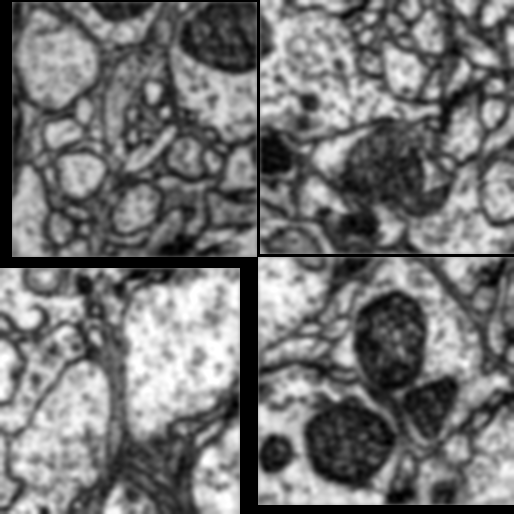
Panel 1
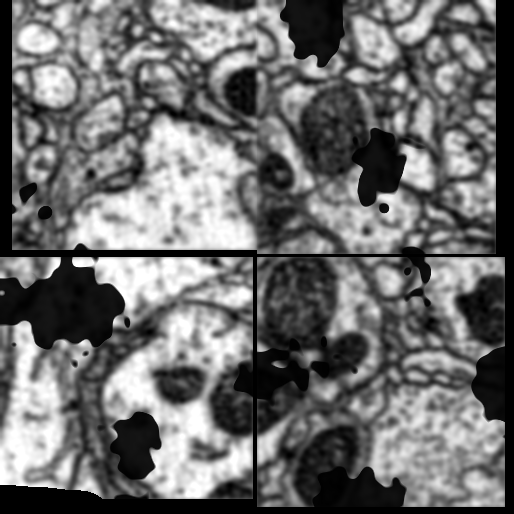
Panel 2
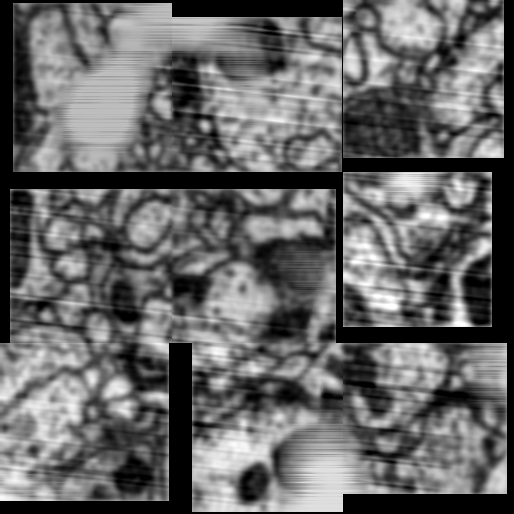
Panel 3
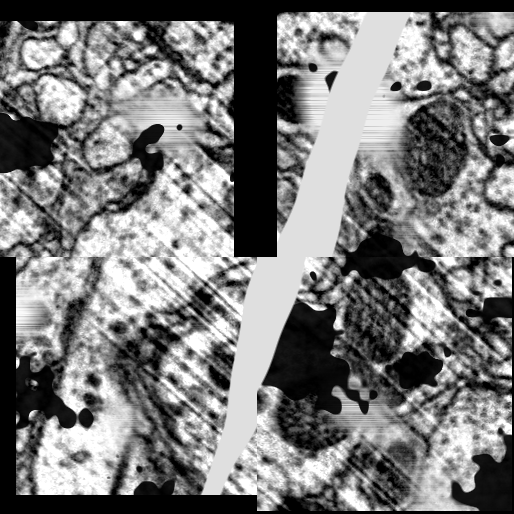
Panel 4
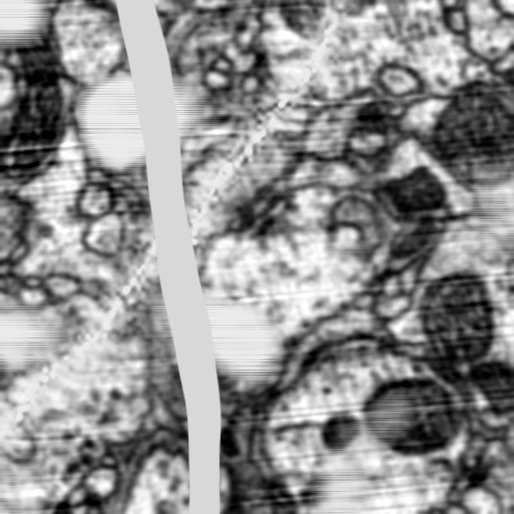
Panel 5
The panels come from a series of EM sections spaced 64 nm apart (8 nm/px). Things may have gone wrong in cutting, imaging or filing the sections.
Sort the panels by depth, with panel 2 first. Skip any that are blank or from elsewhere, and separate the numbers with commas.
2, 4, 1, 5, 3

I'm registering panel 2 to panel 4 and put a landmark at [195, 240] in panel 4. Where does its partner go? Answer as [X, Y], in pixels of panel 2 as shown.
[198, 225]

